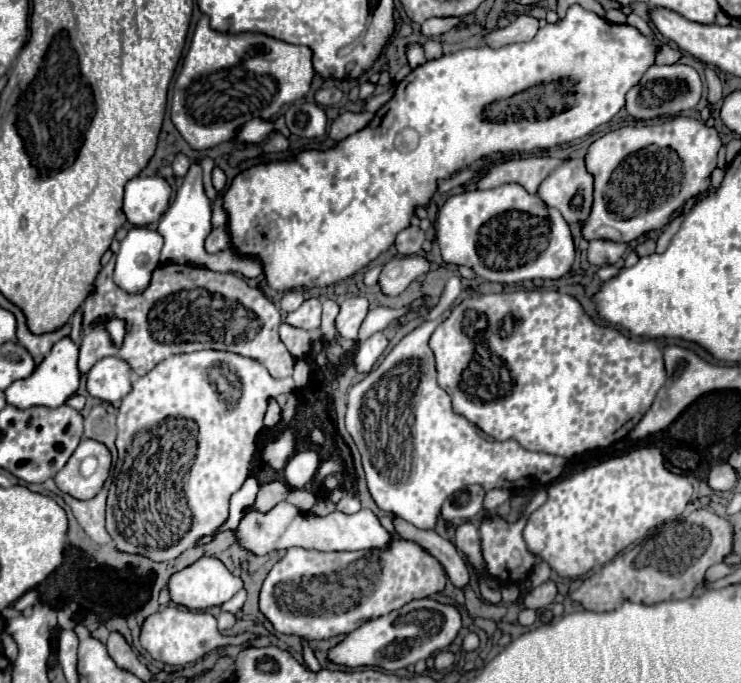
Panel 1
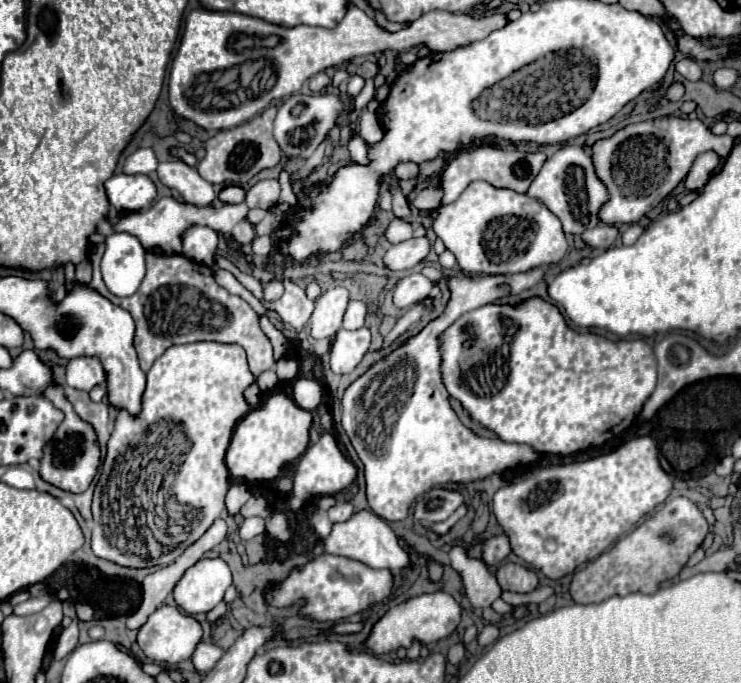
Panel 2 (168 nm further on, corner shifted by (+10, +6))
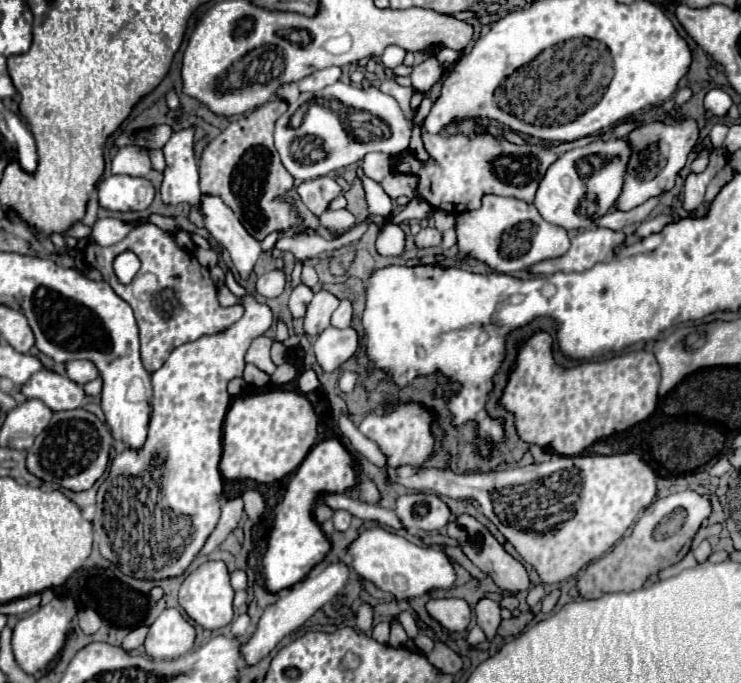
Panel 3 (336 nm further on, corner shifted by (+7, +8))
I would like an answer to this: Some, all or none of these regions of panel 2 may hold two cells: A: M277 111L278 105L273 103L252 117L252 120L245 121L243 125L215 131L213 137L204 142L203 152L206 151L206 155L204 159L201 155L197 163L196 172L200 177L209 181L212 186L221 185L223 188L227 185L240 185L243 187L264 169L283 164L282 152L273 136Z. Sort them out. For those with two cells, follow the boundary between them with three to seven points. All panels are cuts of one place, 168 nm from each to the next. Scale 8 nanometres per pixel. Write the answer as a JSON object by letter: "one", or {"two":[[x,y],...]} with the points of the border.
{"A":"one"}

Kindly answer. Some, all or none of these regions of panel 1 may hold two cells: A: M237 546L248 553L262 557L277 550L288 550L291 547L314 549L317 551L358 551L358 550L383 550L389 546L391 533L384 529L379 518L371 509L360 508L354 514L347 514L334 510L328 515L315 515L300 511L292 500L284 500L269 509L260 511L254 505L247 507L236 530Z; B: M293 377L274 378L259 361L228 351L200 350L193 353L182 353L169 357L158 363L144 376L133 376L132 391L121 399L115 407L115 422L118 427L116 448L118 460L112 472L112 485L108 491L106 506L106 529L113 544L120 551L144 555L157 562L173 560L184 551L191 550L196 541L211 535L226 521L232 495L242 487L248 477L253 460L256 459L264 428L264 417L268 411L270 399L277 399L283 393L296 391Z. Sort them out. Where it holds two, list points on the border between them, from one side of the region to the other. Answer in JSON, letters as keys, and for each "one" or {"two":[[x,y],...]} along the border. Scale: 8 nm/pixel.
{"A":"one","B":"one"}

